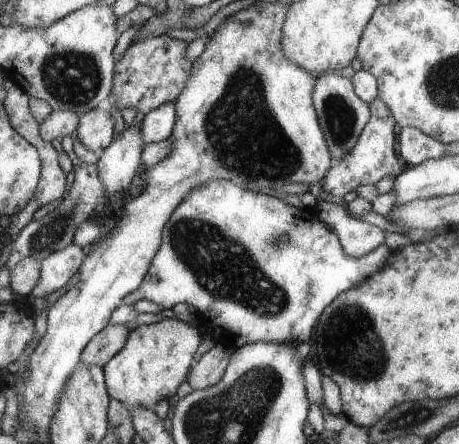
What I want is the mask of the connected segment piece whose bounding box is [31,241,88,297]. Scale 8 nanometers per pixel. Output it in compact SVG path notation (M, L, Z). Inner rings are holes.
M75 241L63 250L58 250L42 260L42 279L33 290L31 297L42 297L64 288L67 282L80 272L88 250Z

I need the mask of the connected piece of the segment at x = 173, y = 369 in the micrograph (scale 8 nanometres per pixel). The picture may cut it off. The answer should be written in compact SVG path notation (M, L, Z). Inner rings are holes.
M176 318L132 328L125 348L104 366L110 397L131 410L133 407L151 409L164 398L175 396L179 386L188 380L201 336L191 323Z

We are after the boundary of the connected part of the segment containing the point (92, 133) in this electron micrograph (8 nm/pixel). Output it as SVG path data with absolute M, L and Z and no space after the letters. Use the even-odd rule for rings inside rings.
M93 109L82 115L76 136L84 146L99 155L113 143L115 120L109 110Z

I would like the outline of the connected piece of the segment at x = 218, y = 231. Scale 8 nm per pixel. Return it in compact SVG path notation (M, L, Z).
M212 180L200 189L192 190L192 193L175 209L175 212L168 220L168 224L163 229L163 238L160 252L153 259L148 276L144 278L143 284L124 298L123 304L137 304L139 300L150 300L156 304L160 304L163 309L173 308L181 302L190 304L197 310L197 320L209 322L212 335L211 339L215 344L227 343L233 347L244 347L245 345L264 342L264 343L307 343L311 340L316 324L322 317L323 311L339 296L341 293L347 292L350 288L361 284L366 278L375 274L380 268L387 264L390 251L383 244L382 248L377 247L368 255L355 258L345 252L341 239L338 238L334 231L327 223L324 223L317 217L307 220L295 210L293 206L285 204L283 200L277 196L270 196L261 191L251 191L244 189L237 183L230 180Z

